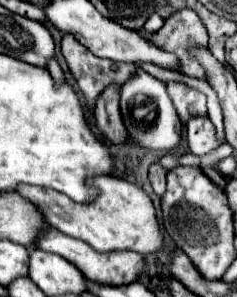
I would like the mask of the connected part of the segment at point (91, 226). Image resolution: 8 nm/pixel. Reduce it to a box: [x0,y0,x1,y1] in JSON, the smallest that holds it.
[18,176,164,254]

